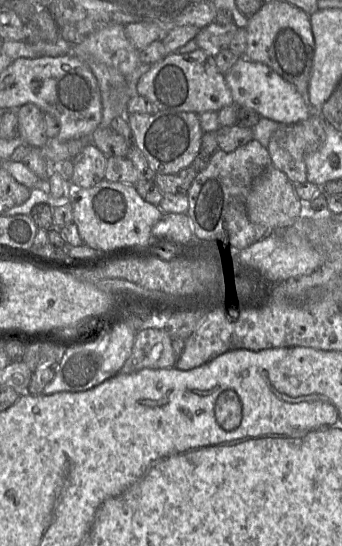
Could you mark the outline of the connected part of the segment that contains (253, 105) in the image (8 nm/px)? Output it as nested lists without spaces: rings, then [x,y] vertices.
[[[240,57],[225,74],[225,81],[231,90],[234,103],[239,107],[255,110],[261,117],[291,125],[305,121],[313,114],[313,109],[305,97],[263,63]]]

